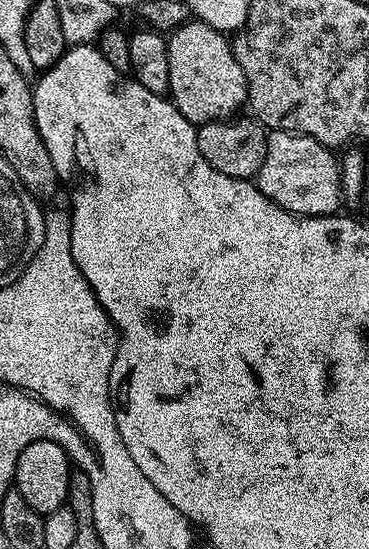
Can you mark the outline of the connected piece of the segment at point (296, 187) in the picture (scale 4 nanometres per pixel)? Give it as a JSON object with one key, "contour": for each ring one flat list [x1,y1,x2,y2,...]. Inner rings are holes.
{"contour":[[275,130,267,137,264,164,256,175,259,192,268,196,289,214,308,218,334,216,344,206,342,196,342,171,335,151,322,146,307,134,290,134,287,130]]}

